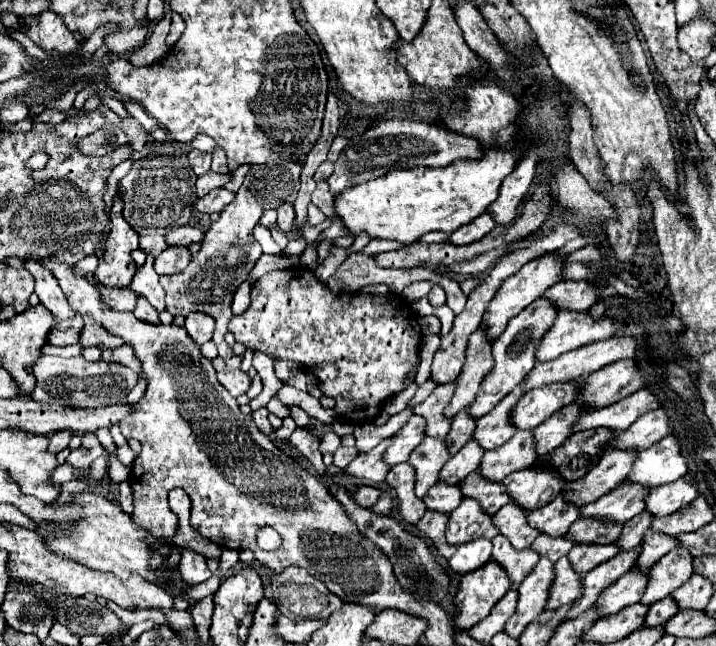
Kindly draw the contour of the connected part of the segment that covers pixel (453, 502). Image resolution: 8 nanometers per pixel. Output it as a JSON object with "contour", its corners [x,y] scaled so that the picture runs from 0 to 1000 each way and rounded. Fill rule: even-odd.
{"contour":[[[609,746],[589,774],[598,789],[609,789],[615,796],[628,796],[645,777],[645,768],[642,768],[640,749],[626,752],[626,749]]]}

